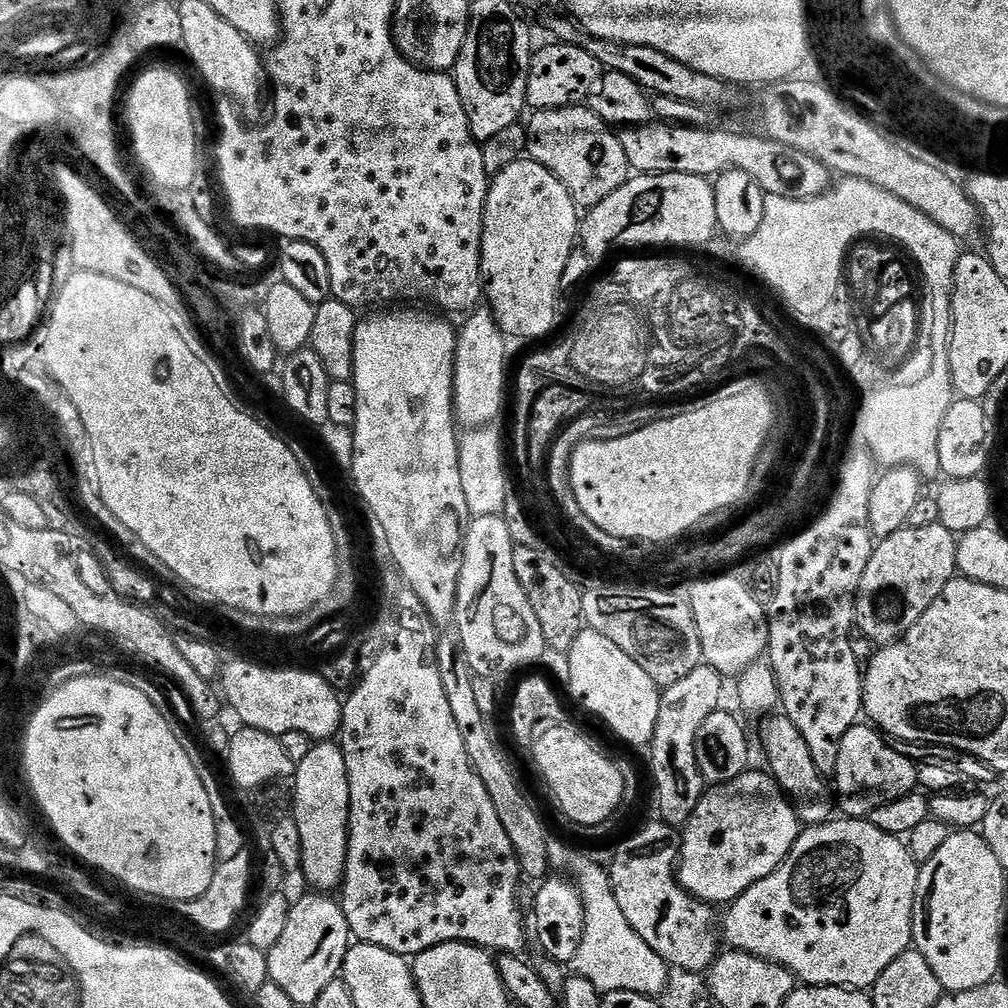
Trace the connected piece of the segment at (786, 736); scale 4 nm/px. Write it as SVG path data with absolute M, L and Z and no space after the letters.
M783 714L769 715L764 722L760 736L764 739L765 750L768 751L767 771L780 785L785 796L791 799L801 825L824 824L827 820L833 819L834 796L830 791L829 781L820 775L818 766L814 766L814 757L811 756L802 734L798 734L798 726L794 726L794 722L790 722Z

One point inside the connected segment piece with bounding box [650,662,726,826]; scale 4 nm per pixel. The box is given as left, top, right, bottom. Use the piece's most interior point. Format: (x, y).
(684, 705)

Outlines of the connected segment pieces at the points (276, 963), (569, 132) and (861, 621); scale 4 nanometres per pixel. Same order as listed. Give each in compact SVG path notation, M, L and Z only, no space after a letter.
M312 894L304 896L300 901L295 901L290 910L290 918L286 922L286 930L282 938L274 942L274 946L268 953L268 976L277 983L290 996L297 1006L314 1006L318 998L343 973L344 963L348 957L348 949L353 943L354 937L350 930L350 922L344 913L344 905L339 899L331 900L328 894Z
M588 106L541 108L531 115L526 120L527 155L546 166L546 170L550 170L550 174L554 174L554 178L566 186L577 209L587 210L598 206L598 202L610 198L618 186L630 179L626 150L622 150L619 135Z
M940 523L934 526L905 527L889 537L881 539L872 549L872 557L866 566L866 574L862 574L860 589L856 595L855 627L876 646L895 644L934 606L934 598L946 590L946 586L957 575L956 546L957 533L946 530Z

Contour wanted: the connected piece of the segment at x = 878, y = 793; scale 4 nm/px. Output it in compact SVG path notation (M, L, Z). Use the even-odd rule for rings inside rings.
M861 722L846 730L846 738L842 738L842 747L838 749L838 766L834 777L834 792L838 797L838 808L848 818L868 818L872 811L886 802L894 802L894 798L902 798L917 787L917 761L906 758L894 750L891 743L875 727Z

